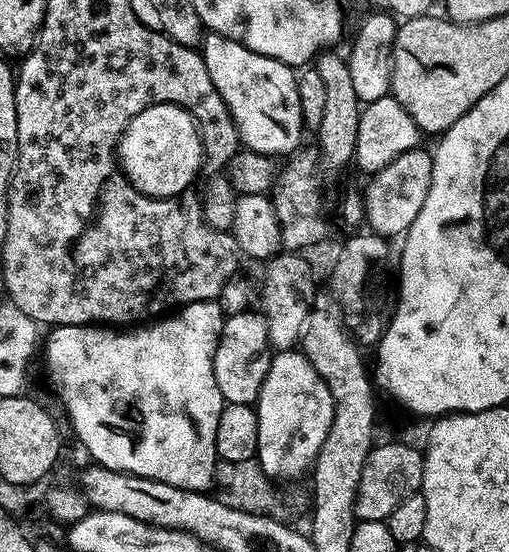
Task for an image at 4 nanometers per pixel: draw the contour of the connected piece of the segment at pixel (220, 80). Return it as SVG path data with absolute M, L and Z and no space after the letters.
M210 31L203 35L200 53L216 90L232 112L239 141L247 149L273 158L293 155L306 132L295 69Z

